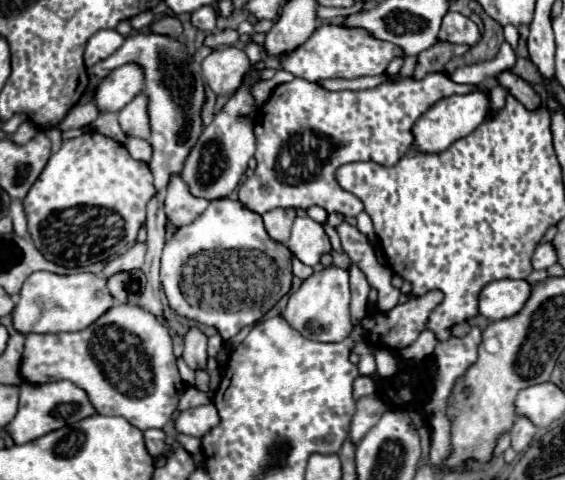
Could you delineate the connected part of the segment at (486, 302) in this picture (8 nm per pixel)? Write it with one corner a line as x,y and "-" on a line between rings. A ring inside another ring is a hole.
494,280
480,294
480,314
488,320
514,316
528,300
532,286
526,280

